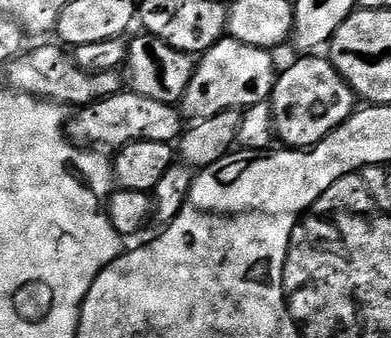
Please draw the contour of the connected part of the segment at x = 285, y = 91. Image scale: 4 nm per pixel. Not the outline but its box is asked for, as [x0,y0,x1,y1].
[270,54,358,150]

